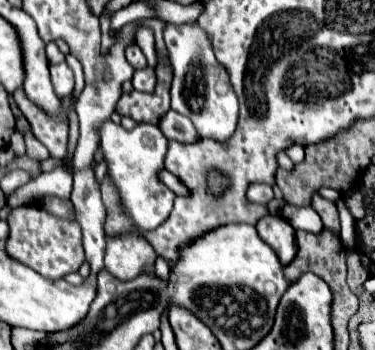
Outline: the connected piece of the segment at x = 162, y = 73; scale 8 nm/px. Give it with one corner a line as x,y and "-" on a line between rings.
158,60
156,66
156,92
142,93
132,90
129,93
122,94
122,98
118,100
116,110
120,114
132,116
136,122
148,122
158,125
158,121
168,112
170,108
170,80
172,80
172,70
168,68
168,64
164,64
162,60

